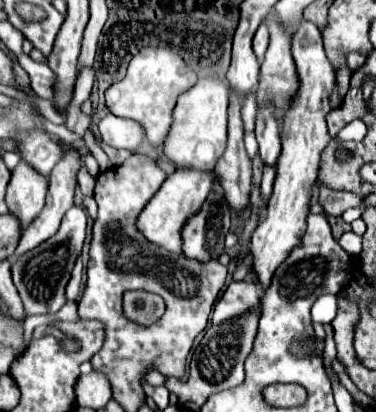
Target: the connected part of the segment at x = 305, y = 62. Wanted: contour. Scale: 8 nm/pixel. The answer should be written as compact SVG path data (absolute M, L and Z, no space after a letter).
M302 21L292 43L292 57L296 63L300 87L296 95L292 97L292 103L286 109L284 123L282 123L282 153L276 163L276 181L272 197L266 205L266 217L258 223L258 227L252 233L250 239L250 255L252 255L252 271L262 287L266 291L270 287L270 279L278 265L284 263L288 253L300 243L304 231L306 231L306 215L308 215L308 203L312 195L312 185L316 181L320 153L330 141L328 129L326 129L326 115L332 111L330 95L334 89L334 67L328 61L322 45L320 29L310 23Z

